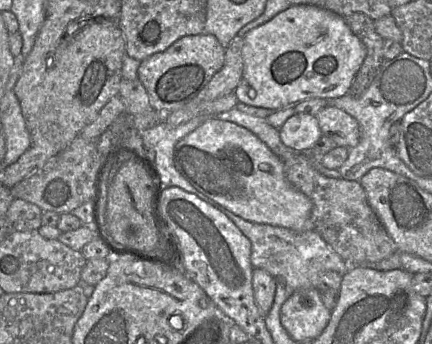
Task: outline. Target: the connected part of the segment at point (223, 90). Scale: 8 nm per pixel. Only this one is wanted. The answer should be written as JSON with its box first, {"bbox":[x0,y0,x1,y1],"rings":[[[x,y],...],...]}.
{"bbox":[196,36,244,101],"rings":[[[235,36],[225,49],[222,68],[214,74],[208,84],[196,95],[197,100],[213,101],[234,93],[243,74],[242,46],[244,36]]]}

